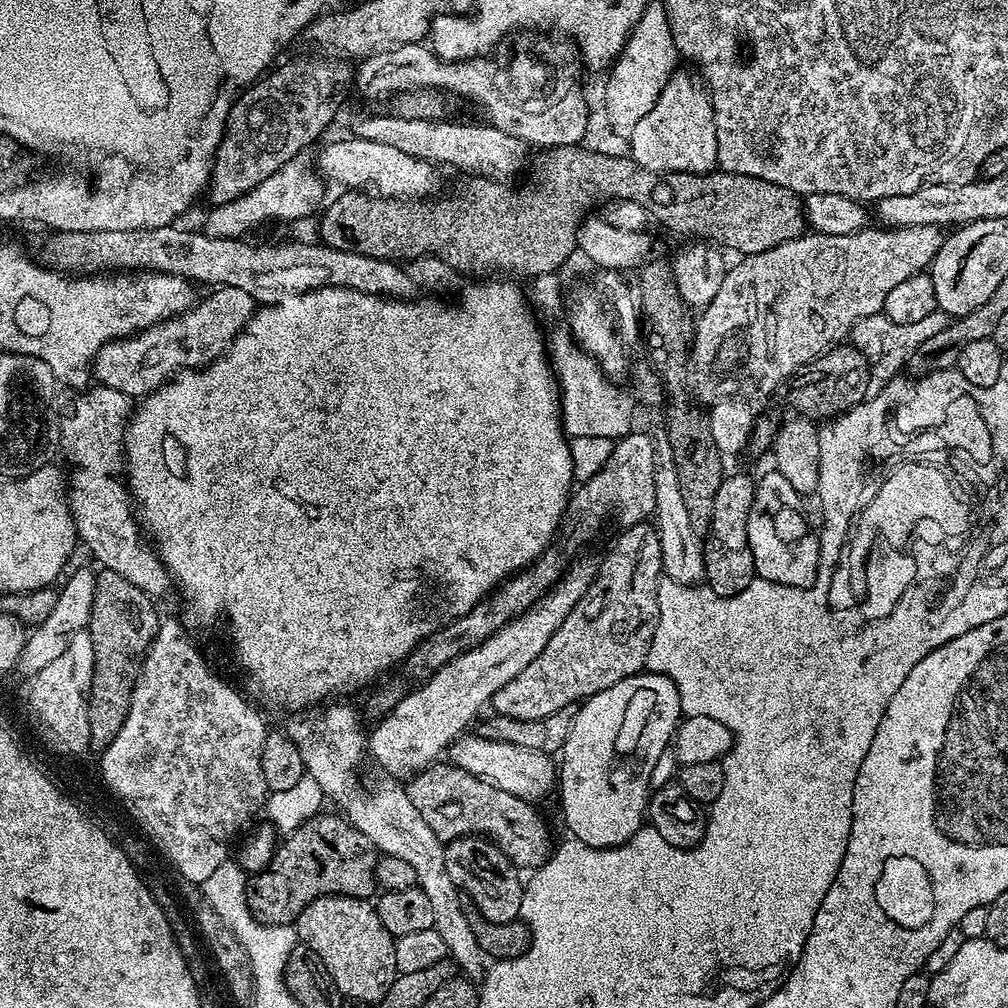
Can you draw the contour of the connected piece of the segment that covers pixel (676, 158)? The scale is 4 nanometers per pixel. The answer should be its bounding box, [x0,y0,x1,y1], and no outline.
[630,70,718,172]

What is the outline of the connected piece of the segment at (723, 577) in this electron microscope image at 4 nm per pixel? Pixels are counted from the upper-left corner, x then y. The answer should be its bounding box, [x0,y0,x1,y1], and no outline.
[703,472,757,596]

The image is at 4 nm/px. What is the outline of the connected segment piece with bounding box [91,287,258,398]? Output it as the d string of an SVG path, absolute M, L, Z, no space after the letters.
M217 287L204 301L193 303L186 312L171 316L160 324L143 328L135 336L111 340L98 350L91 371L101 385L113 388L130 398L143 398L157 392L180 373L197 368L224 355L241 330L250 322L258 303L243 290Z

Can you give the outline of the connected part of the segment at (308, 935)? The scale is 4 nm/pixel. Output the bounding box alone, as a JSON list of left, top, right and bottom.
[294,896,398,1006]

